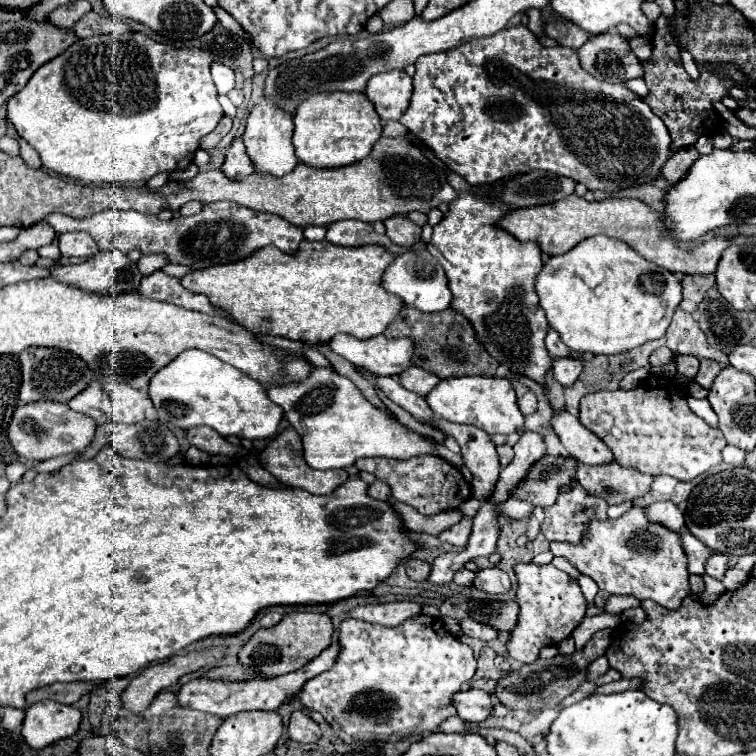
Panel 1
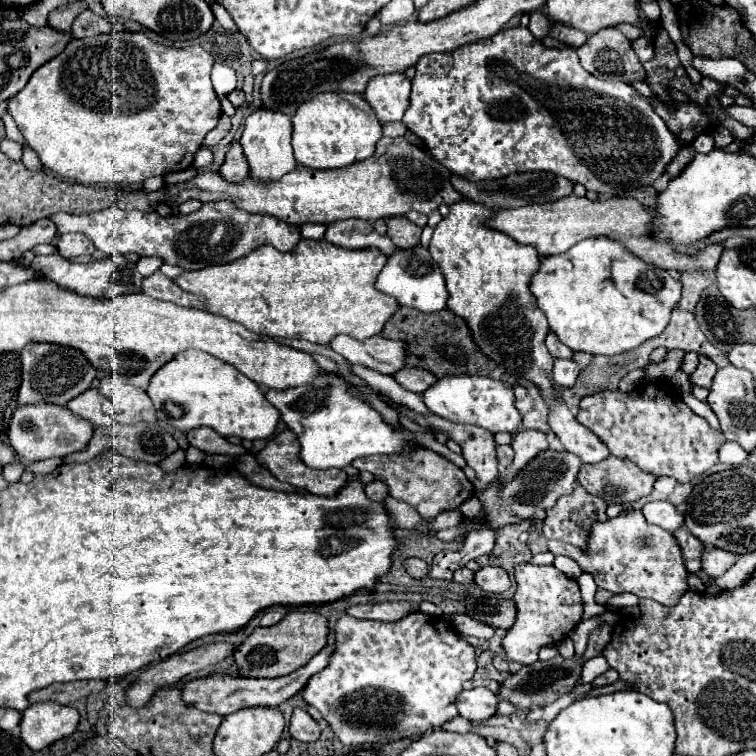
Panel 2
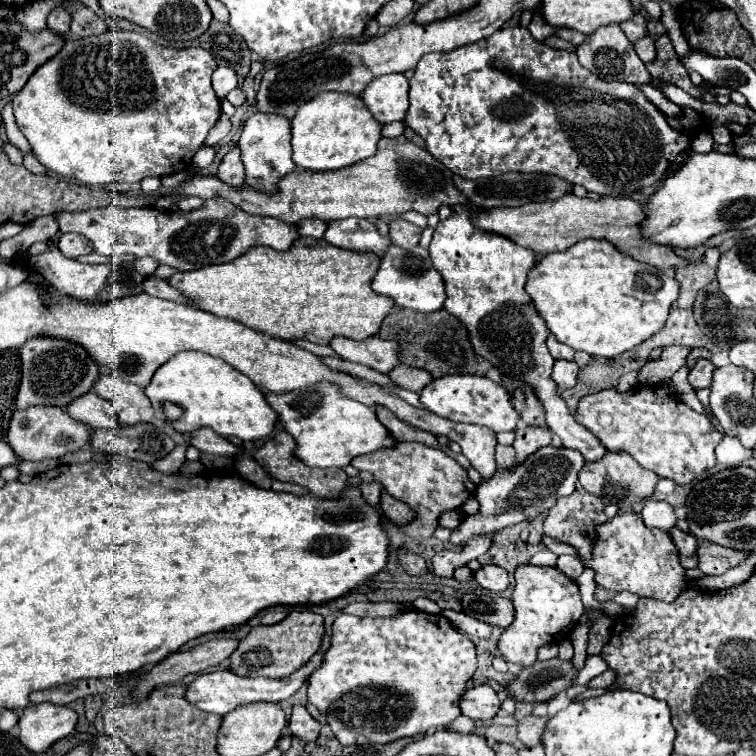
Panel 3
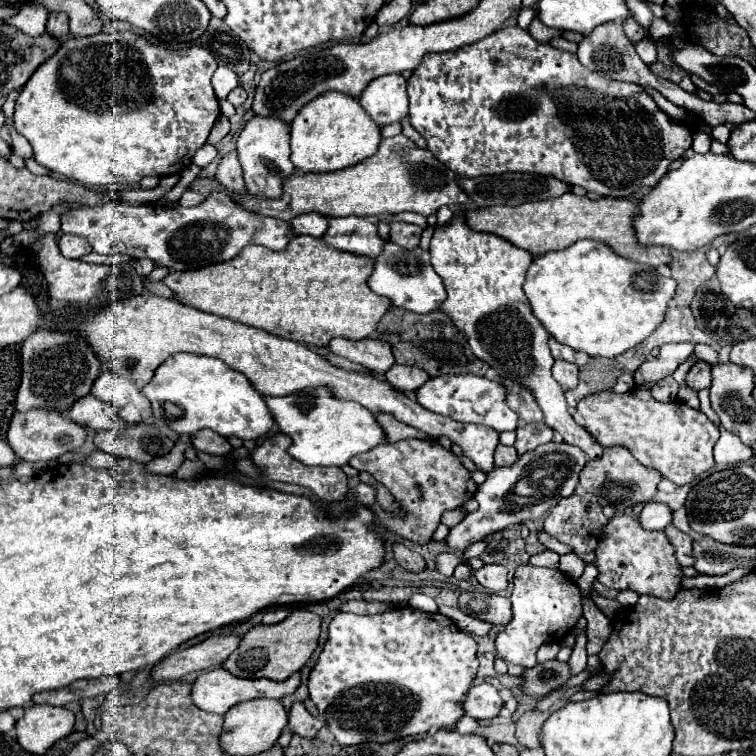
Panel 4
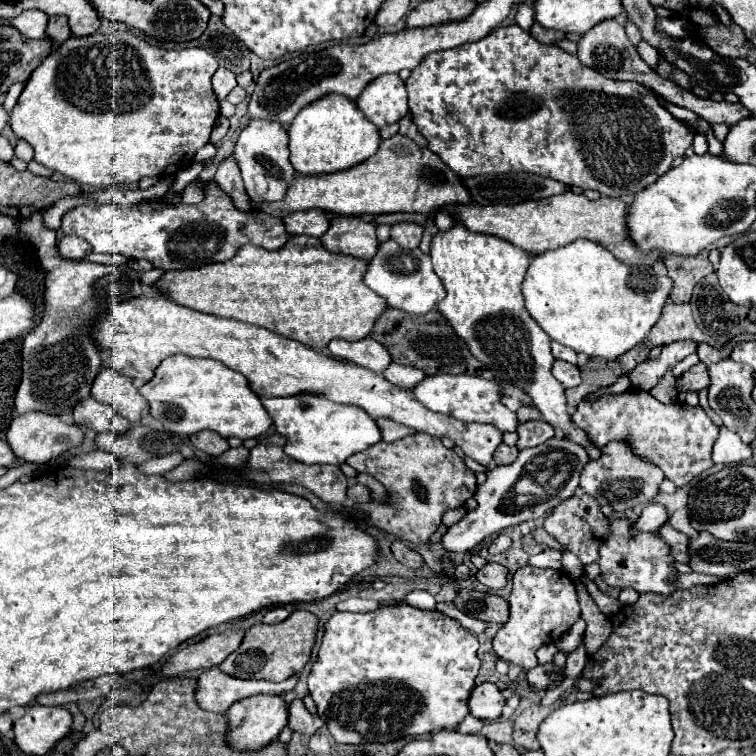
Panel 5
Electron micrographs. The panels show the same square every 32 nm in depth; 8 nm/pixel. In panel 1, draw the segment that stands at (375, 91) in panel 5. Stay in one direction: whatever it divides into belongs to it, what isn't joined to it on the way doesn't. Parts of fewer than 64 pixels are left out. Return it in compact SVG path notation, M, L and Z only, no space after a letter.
M404 70L376 74L368 80L366 96L374 104L382 122L400 120L412 96L412 78Z

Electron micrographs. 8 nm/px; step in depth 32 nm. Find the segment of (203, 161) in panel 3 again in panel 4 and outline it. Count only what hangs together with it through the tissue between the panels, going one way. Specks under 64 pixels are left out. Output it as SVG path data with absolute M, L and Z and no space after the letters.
M204 144L196 154L194 154L194 164L198 164L198 166L208 166L212 160L214 160L214 156L216 156L216 148L212 146L212 144Z

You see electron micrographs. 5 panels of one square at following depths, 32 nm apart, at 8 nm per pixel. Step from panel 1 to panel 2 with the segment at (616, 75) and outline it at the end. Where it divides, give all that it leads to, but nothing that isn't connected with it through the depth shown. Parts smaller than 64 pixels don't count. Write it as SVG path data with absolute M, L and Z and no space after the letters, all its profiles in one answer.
M602 28L576 50L580 64L596 78L610 82L646 80L646 70L618 28Z

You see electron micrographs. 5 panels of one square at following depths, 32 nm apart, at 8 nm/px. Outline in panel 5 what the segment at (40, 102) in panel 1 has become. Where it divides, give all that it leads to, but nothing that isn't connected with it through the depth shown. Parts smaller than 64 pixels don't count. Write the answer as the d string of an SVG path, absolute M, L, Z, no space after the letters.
M130 32L92 34L92 36L84 36L84 38L70 38L54 54L50 54L40 64L40 68L36 68L36 72L32 72L26 88L22 90L14 110L10 114L10 126L12 126L12 130L14 130L14 134L18 138L26 140L34 148L34 152L36 152L34 160L36 162L40 162L42 166L48 166L48 168L68 176L76 184L84 184L84 186L92 186L92 188L110 188L110 186L116 186L116 184L138 182L144 176L176 174L178 170L188 168L192 164L198 148L208 144L210 132L212 132L212 128L216 124L216 118L220 114L220 106L218 106L218 100L216 100L212 84L210 84L210 78L216 72L216 68L218 68L216 58L200 47L184 48L182 50L154 48L148 42L140 40L138 36L134 36Z

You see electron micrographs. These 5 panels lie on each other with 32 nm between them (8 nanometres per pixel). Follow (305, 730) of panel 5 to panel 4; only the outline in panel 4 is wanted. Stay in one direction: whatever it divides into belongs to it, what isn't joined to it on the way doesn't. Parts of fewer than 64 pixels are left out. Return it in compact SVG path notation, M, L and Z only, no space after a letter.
M294 702L292 708L290 708L290 714L288 714L288 728L294 732L294 734L300 734L304 738L314 738L318 734L318 730L324 726L324 722L316 716L312 716L302 702Z

